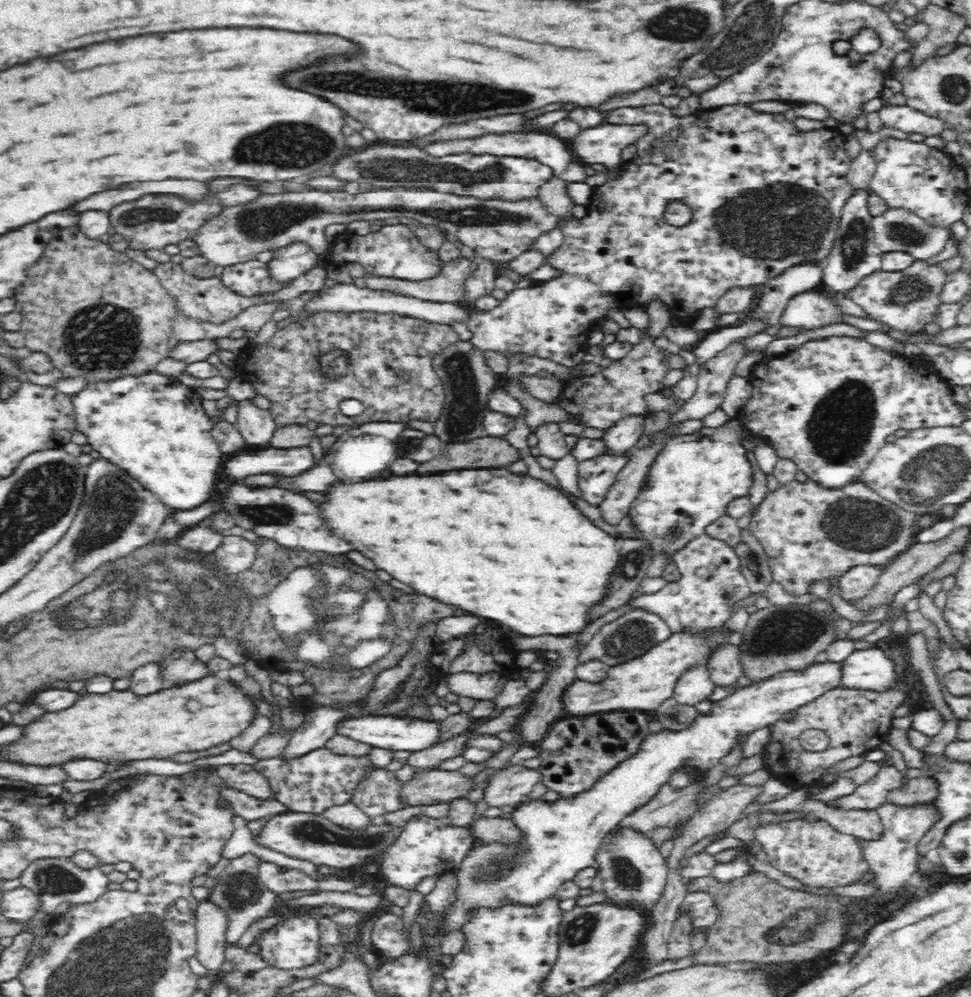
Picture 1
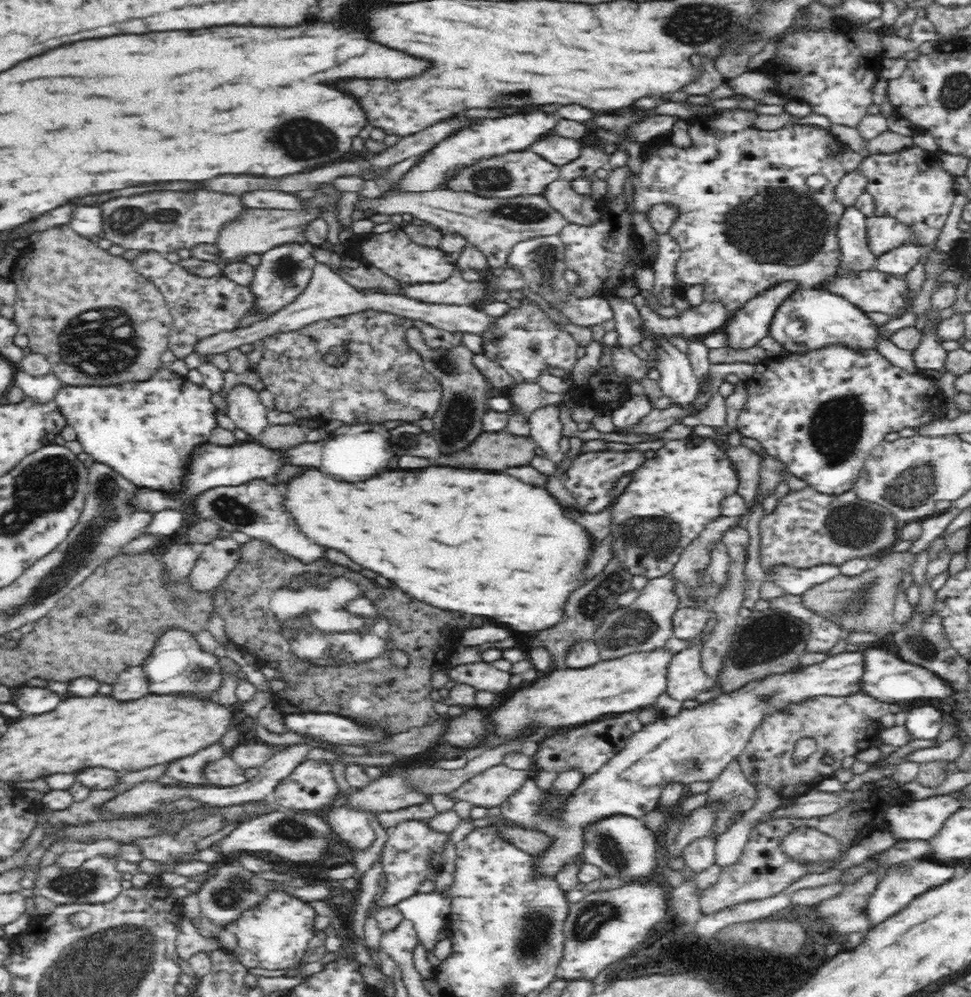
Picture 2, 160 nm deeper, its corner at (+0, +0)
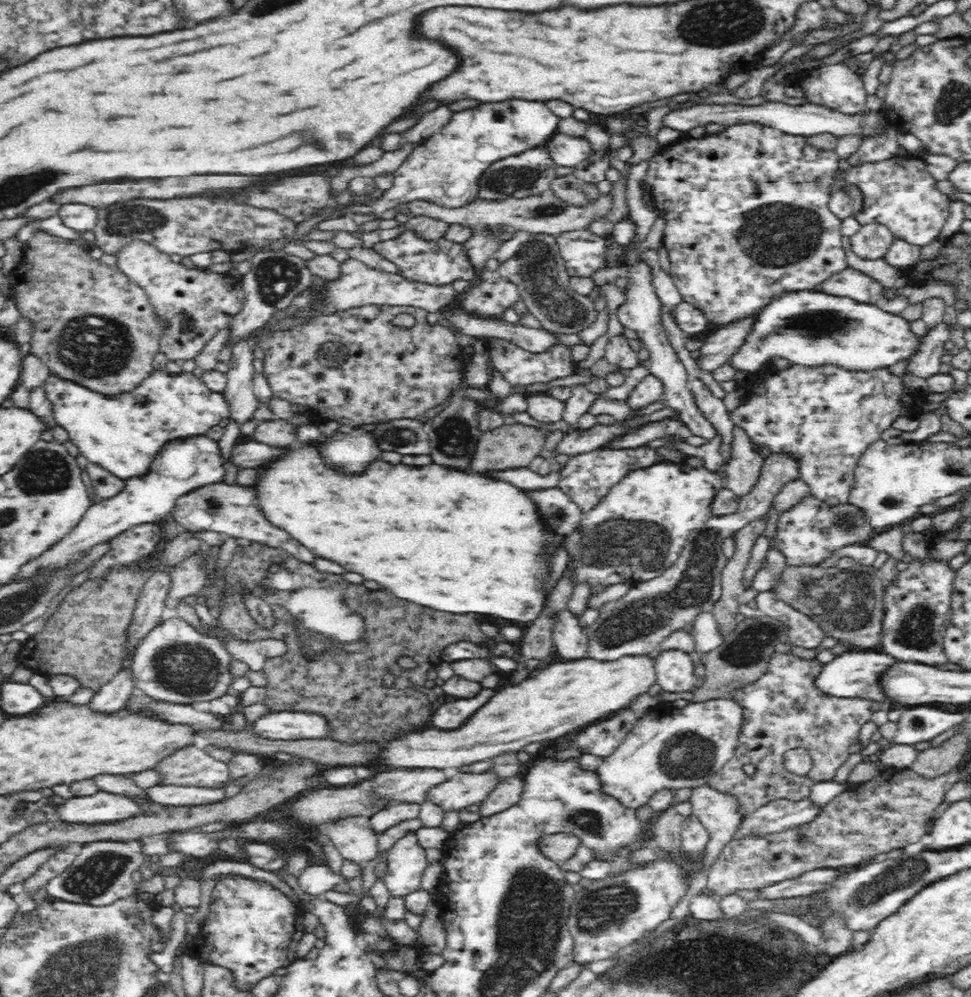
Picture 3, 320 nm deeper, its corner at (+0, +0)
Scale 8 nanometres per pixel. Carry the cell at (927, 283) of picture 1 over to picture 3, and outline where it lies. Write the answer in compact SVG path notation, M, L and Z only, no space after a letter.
M850 267L822 282L819 290L831 296L844 296L858 303L876 306L887 296L887 288L878 280Z

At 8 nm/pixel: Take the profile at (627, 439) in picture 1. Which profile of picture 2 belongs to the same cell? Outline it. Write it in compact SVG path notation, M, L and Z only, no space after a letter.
M632 395L626 404L611 412L612 423L618 434L630 434L638 424L650 414L652 404L646 395Z

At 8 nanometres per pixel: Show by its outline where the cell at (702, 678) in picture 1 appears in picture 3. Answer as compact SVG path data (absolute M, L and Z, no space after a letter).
M681 650L660 651L655 669L657 684L666 692L693 692L701 681L694 673L694 659Z

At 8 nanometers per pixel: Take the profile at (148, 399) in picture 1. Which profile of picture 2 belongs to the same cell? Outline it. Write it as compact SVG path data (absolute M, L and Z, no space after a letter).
M167 367L158 369L143 381L122 381L106 386L65 385L58 390L54 401L68 420L68 426L75 430L84 452L94 461L114 468L139 488L168 496L182 496L186 492L186 476L192 472L190 462L197 456L198 448L212 443L213 430L218 426L211 394L203 385L192 383Z

